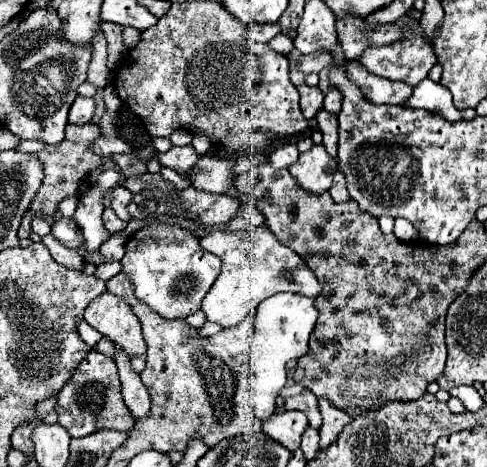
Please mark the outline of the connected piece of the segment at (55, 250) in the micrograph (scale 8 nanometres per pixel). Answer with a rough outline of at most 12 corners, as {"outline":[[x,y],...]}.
{"outline":[[52,235],[42,243],[58,265],[82,271],[84,261],[78,251],[64,247]]}

